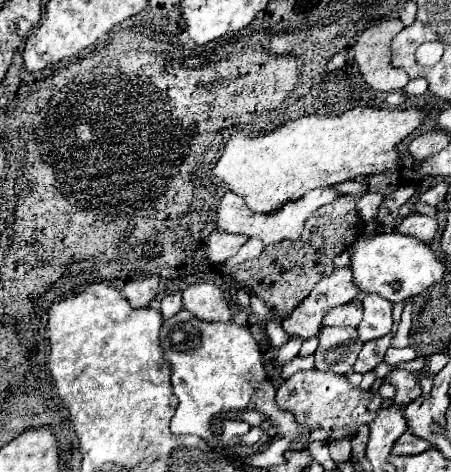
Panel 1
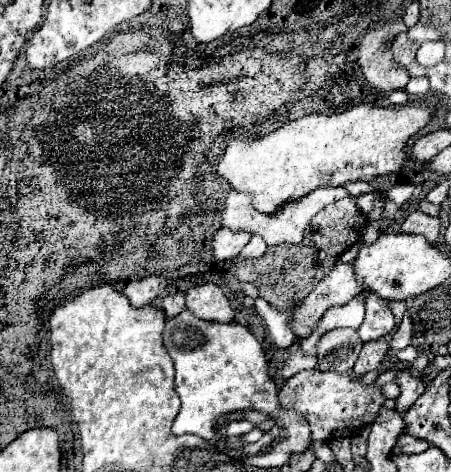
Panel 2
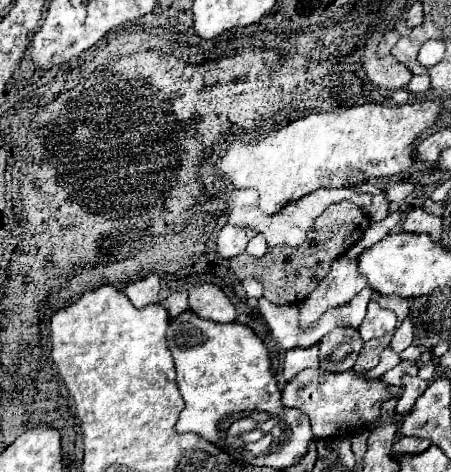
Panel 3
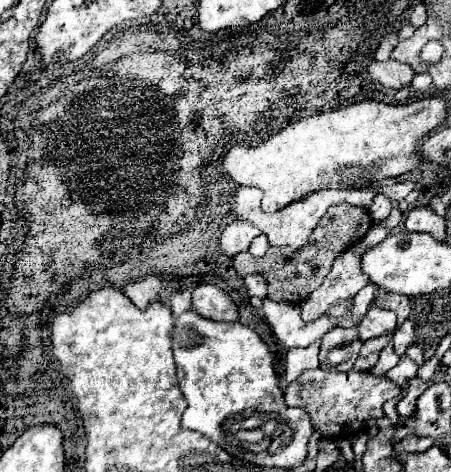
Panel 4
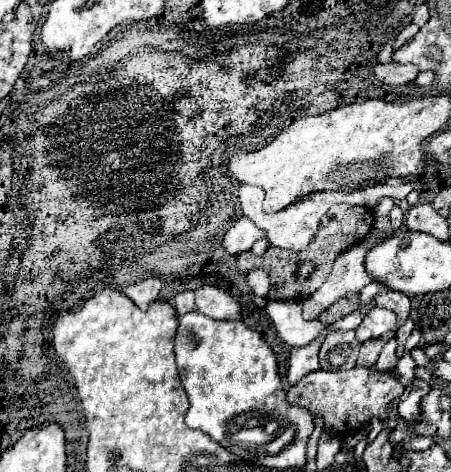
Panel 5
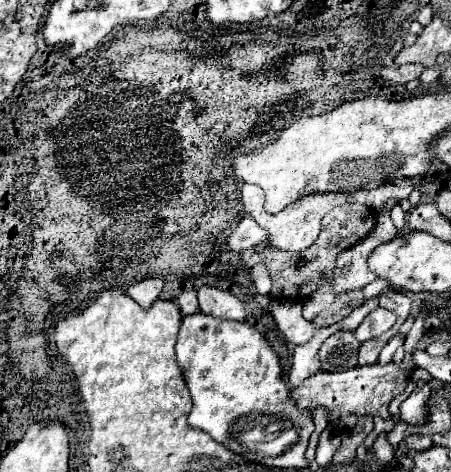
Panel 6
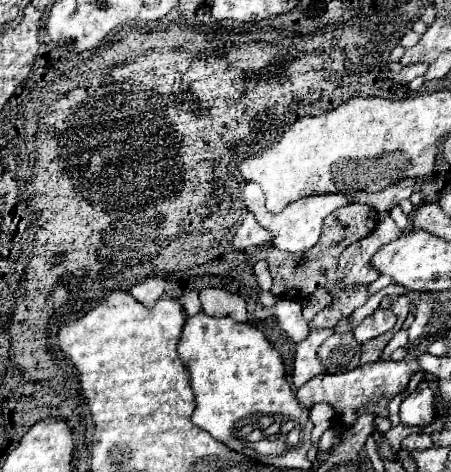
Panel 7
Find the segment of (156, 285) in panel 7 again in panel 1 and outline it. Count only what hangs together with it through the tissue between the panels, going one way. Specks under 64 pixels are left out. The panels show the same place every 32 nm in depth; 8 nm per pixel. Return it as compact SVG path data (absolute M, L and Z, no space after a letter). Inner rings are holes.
M150 276L144 280L134 280L128 282L122 290L124 298L130 302L132 308L144 308L148 306L148 302L156 296L158 292L158 276Z

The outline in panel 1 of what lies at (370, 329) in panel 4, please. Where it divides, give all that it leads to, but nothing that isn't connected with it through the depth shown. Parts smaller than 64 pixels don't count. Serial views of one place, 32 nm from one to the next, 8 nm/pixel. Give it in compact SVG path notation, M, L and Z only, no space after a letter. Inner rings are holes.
M366 294L364 298L364 318L360 322L358 338L362 342L386 336L392 328L392 304L376 294Z

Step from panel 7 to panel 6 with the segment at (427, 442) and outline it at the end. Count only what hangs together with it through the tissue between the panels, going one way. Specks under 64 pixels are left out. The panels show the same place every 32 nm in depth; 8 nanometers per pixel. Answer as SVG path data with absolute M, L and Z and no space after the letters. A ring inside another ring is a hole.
M408 436L404 440L406 450L428 450L432 446L432 438L430 436Z

